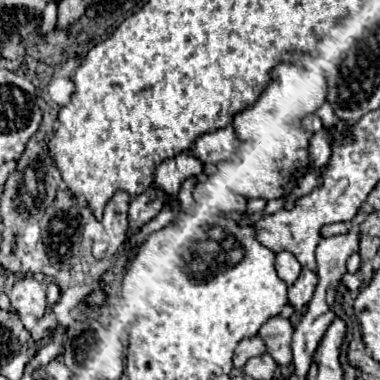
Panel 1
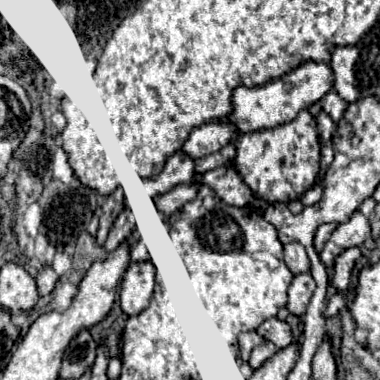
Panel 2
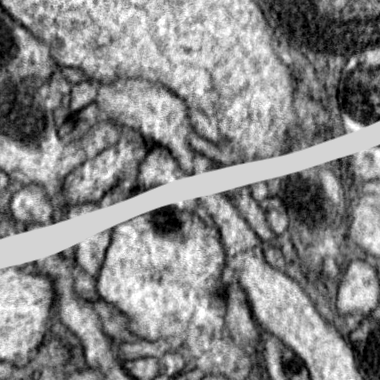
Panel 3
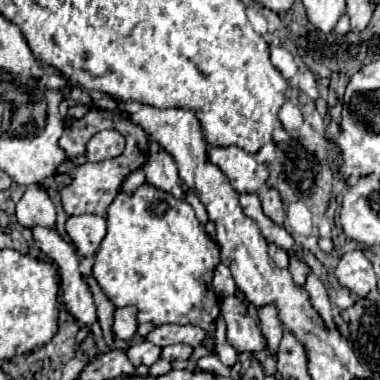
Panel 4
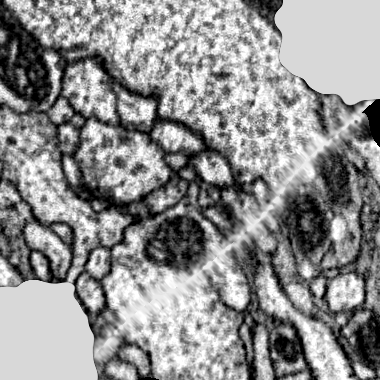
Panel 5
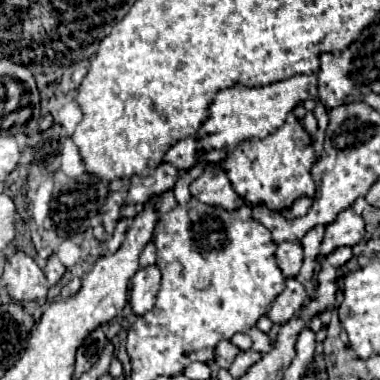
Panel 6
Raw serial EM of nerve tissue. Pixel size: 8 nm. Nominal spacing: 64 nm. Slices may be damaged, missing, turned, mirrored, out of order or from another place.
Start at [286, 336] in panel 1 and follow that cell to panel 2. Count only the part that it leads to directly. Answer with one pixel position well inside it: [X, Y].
[277, 331]

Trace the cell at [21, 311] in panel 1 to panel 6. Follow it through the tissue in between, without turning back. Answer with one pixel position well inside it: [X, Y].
[25, 281]

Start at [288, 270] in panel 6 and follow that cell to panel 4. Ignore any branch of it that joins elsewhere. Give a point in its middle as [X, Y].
[85, 232]

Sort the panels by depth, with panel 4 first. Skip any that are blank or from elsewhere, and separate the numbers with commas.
4, 3, 6, 2, 5, 1

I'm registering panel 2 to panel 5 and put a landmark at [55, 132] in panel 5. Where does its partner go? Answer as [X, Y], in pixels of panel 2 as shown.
[340, 130]

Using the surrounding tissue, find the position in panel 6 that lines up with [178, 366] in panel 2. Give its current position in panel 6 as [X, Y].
[189, 359]

